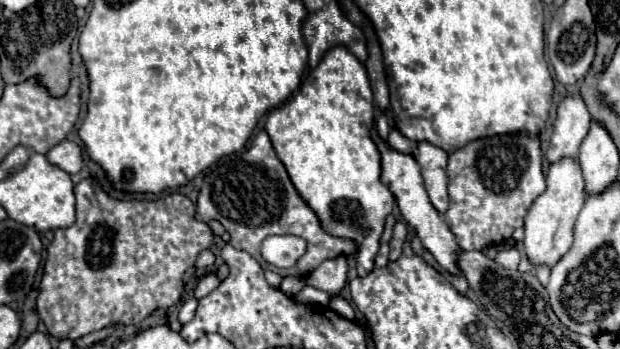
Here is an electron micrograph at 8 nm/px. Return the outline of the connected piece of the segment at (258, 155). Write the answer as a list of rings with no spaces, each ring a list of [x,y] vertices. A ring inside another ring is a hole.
[[[261,130],[251,146],[245,152],[237,152],[223,158],[223,164],[213,166],[207,170],[203,178],[203,186],[197,200],[197,218],[201,222],[219,220],[225,230],[231,234],[231,246],[245,250],[251,254],[265,270],[275,270],[281,276],[301,276],[305,278],[311,274],[323,260],[349,256],[357,250],[353,240],[343,240],[337,236],[327,234],[321,228],[317,214],[307,206],[307,202],[299,196],[297,188],[293,186],[285,166],[277,158],[271,140],[265,130]],[[269,234],[293,234],[307,240],[307,254],[299,258],[299,262],[289,270],[279,270],[267,264],[259,252],[263,238]]]

